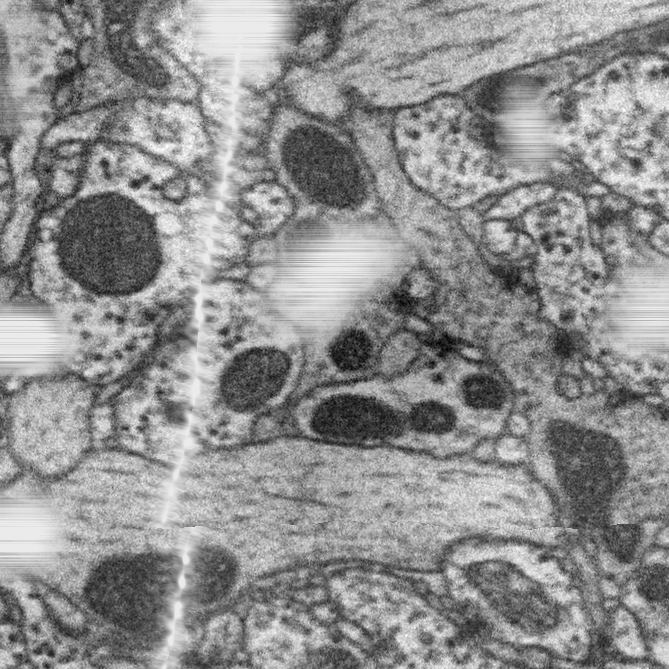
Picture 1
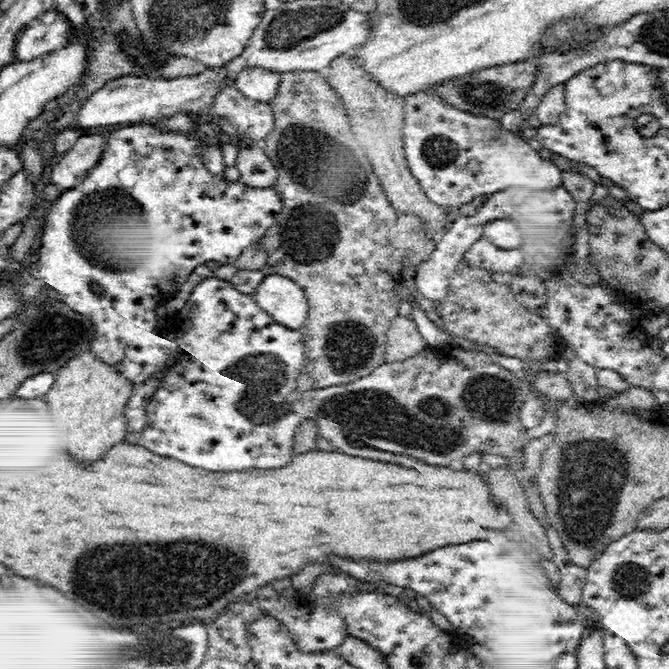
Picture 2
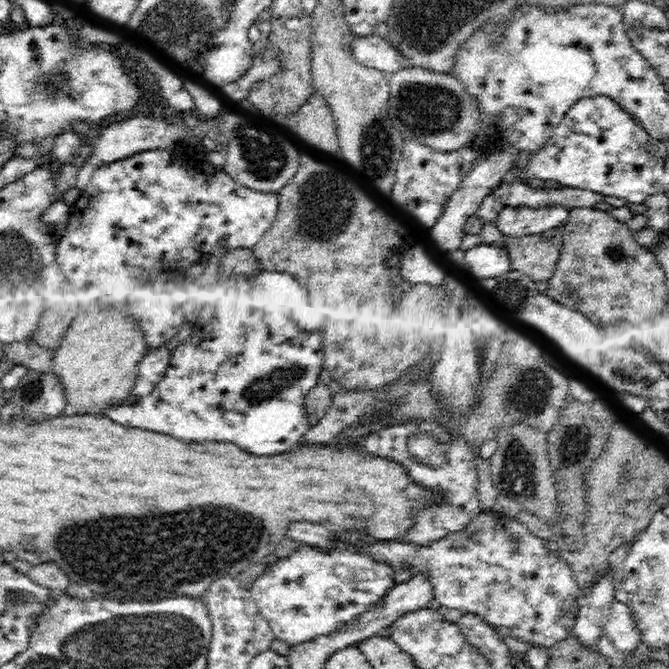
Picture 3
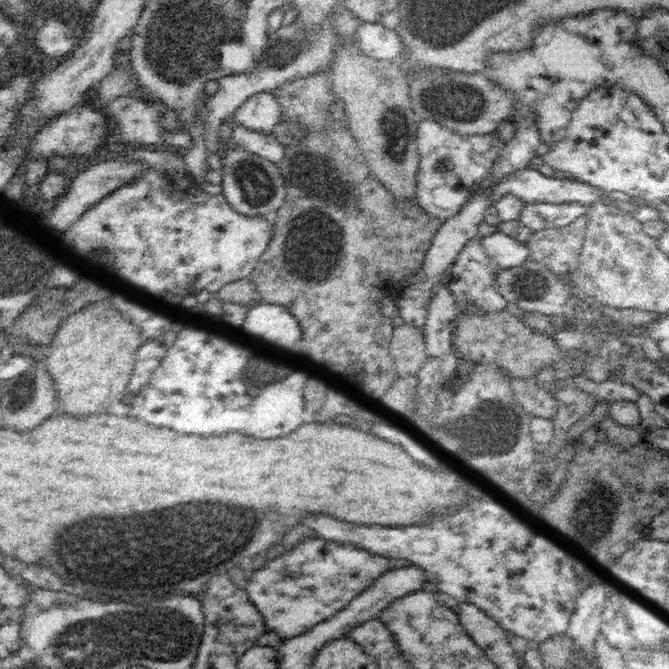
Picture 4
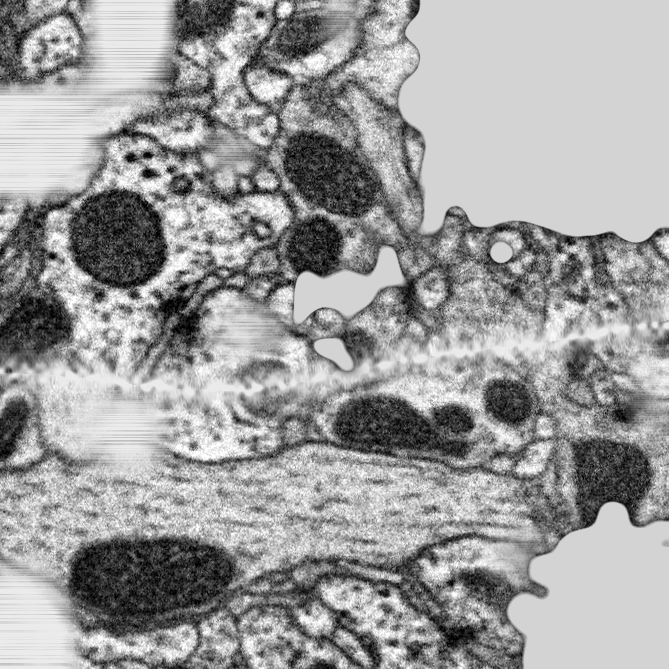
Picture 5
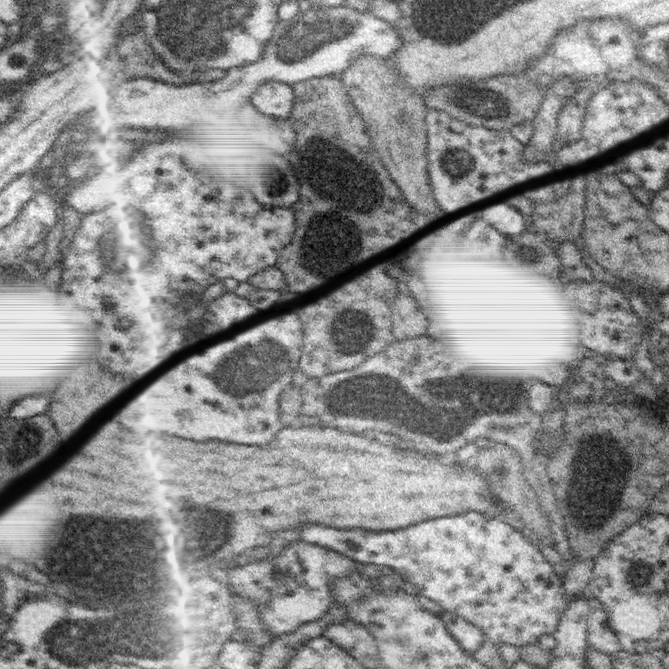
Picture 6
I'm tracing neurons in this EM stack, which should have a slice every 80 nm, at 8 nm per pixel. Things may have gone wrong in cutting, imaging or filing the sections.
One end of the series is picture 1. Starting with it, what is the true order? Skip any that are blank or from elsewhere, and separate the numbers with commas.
1, 5, 2, 6, 4, 3

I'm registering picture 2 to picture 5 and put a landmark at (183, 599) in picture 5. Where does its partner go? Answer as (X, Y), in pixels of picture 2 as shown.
(189, 607)

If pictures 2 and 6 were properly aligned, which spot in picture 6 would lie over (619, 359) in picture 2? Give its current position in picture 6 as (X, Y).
(624, 347)

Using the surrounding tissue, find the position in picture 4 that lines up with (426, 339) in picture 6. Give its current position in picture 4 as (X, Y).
(426, 378)

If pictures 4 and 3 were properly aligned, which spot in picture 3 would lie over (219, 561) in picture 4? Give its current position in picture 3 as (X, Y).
(223, 570)

